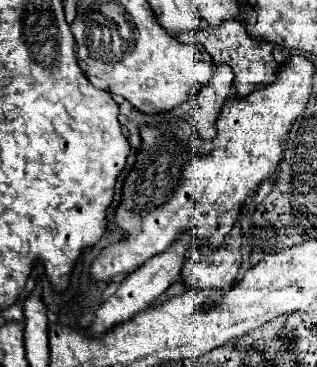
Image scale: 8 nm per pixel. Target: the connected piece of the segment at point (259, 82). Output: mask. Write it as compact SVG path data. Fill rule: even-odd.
M229 19L229 21L223 21L221 25L217 27L205 27L205 29L199 29L195 33L187 33L187 31L181 31L179 33L181 37L177 37L179 41L183 43L199 43L205 47L205 51L213 57L215 63L229 63L233 73L235 73L235 89L237 89L237 95L239 97L245 97L249 95L251 91L255 89L263 89L267 85L271 85L271 81L275 81L275 69L277 69L277 61L273 59L271 51L273 51L273 45L263 41L263 39L253 39L247 31L245 31L245 25L243 21L239 19Z

